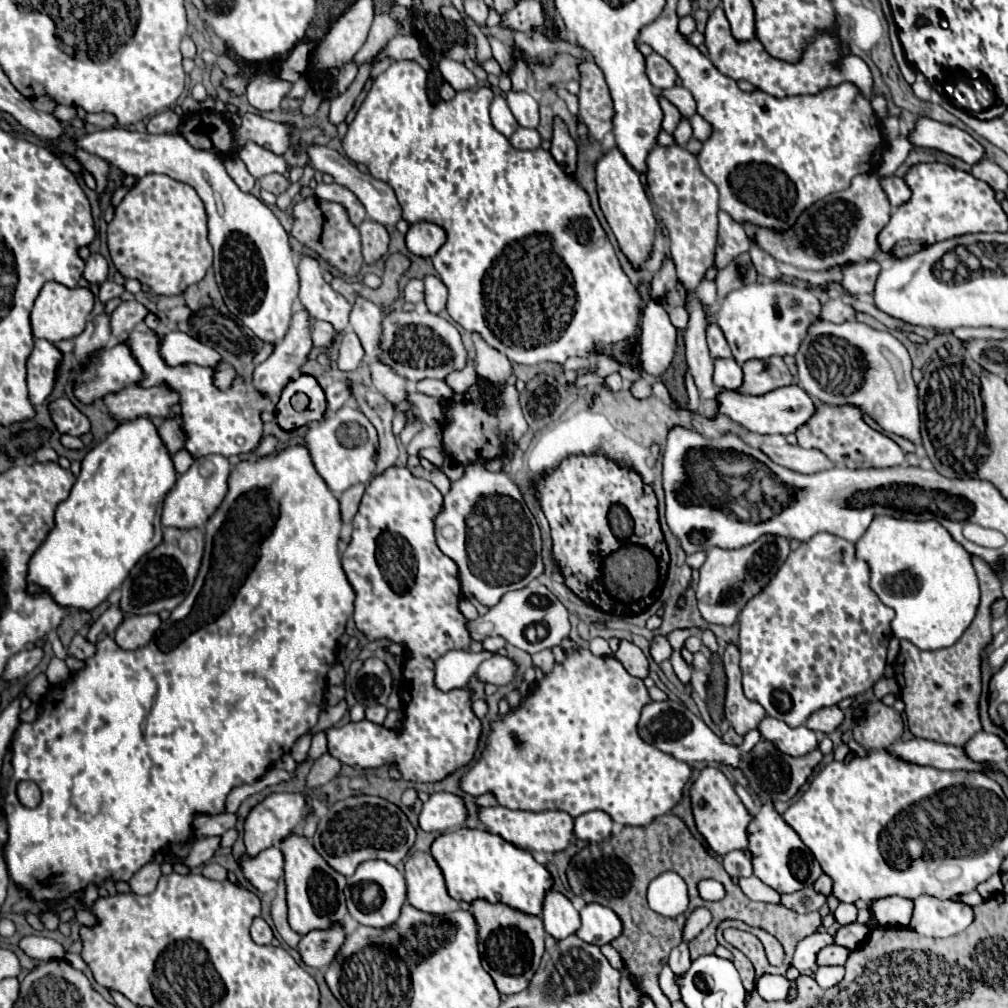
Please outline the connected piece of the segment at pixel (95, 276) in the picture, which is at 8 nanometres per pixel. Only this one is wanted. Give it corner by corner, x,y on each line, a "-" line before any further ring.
92,254
86,260
86,268
84,268
84,278
90,284
102,284
106,280
108,274
108,262
104,260
102,254

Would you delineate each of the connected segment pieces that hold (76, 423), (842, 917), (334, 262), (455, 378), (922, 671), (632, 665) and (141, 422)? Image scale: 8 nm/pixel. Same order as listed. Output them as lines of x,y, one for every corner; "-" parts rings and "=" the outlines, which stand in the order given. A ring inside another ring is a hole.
56,398
54,402
50,402
48,412
60,434
82,436
90,430
88,418
68,398
=
838,904
836,912
834,912
834,918
840,922
840,924
850,924
856,920
856,906
854,904
=
308,196
308,198
302,198
300,202
294,202
292,220
294,222
292,222
290,236
294,236
300,244
314,250
322,260
326,260
346,278
354,278
360,272
364,264
362,248
360,248
360,234
358,234
358,228
350,222
346,208
342,204
=
468,358
468,360
466,360
466,366
464,366
462,370
450,372
450,374
444,378
444,382
452,388
454,394
466,394
468,388
474,386
474,384
478,384
480,380
478,380
478,376
476,376
474,362
=
972,556
974,570
980,580
980,604
978,612
964,632
964,636
950,648
924,652
908,640
900,640
900,652
894,662
894,676
900,684
900,698
906,702
908,728
916,738
928,738
934,742
964,746
970,736
982,730
978,718
978,698
982,690
980,680
980,654
990,644
990,606
1002,598
1002,588
994,568
978,556
=
622,640
618,644
618,650
614,652
614,658
626,668
628,674
632,674
636,678
646,678
648,676
648,660
642,654
642,650
638,646
634,646
632,642
=
138,416
134,420
118,424
114,432
110,432
84,456
82,472
76,478
70,496
58,504
56,526
30,560
30,592
50,592
62,606
74,606
80,610
96,608
102,600
108,598
112,590
122,586
122,580
128,576
130,568
146,552
150,552
150,548
162,542
162,502
174,484
176,470
172,456
152,420
148,416

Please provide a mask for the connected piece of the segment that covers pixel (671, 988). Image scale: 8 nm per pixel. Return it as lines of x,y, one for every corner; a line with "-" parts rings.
668,965
663,967
659,976
659,986
671,1002
680,1000
680,992
674,982
674,974

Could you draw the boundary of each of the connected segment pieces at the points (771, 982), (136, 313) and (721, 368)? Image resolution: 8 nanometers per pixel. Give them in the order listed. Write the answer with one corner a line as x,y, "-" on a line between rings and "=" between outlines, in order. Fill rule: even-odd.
762,974
756,982
758,994
762,996
762,1000
766,1002
778,1002
778,1000
786,1000
788,998
788,990
790,990
790,980
786,976
776,976
776,974
=
132,300
132,302
122,302
122,304
112,312
112,316
110,316
110,318
112,318
112,320
110,320
110,326
112,326
114,338
116,338
116,340
128,338
128,334
144,322
146,314
148,314
148,310
146,310
140,302
136,302
136,300
=
716,358
712,380
718,388
738,390
738,384
742,384
742,370
734,358

